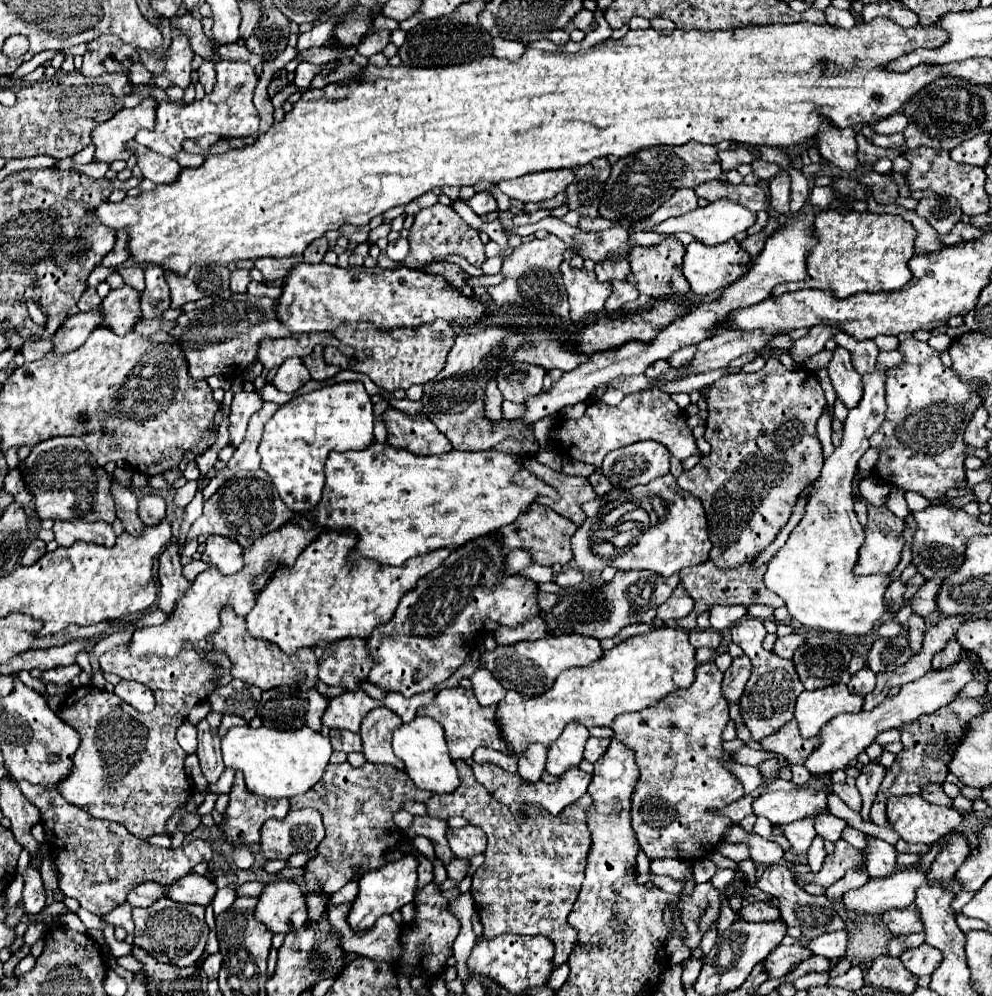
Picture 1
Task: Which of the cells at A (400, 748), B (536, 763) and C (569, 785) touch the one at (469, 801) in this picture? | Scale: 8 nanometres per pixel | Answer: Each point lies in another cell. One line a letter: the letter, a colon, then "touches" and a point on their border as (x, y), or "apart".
A: touches (459, 781)
B: apart
C: touches (490, 792)

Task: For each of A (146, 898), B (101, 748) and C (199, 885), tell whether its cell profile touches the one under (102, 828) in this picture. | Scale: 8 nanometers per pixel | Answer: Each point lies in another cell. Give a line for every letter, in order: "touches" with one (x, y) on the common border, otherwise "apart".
A: touches (144, 882)
B: touches (99, 817)
C: touches (180, 878)

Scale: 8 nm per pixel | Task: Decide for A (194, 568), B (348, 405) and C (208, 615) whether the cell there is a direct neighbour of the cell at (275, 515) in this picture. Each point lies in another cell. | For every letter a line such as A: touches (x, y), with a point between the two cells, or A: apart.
A: apart
B: touches (277, 491)
C: touches (268, 533)

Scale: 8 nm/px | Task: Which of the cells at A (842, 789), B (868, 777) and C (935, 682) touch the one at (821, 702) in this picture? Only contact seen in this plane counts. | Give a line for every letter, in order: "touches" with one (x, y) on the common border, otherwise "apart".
A: apart
B: apart
C: touches (835, 717)

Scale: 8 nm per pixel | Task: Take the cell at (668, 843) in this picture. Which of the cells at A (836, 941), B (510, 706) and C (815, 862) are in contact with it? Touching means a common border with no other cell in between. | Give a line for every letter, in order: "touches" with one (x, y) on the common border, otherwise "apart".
A: apart
B: touches (659, 701)
C: apart

